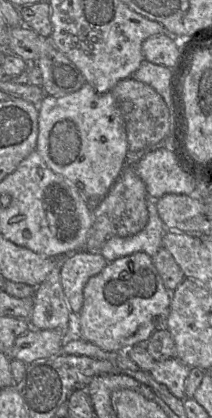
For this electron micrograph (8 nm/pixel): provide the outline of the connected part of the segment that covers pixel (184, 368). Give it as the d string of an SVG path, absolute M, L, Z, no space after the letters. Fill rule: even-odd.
M178 358L164 361L156 361L150 374L155 381L165 385L169 391L179 399L185 400L186 380L190 374L191 367Z

